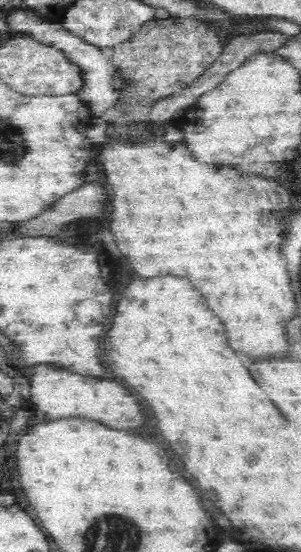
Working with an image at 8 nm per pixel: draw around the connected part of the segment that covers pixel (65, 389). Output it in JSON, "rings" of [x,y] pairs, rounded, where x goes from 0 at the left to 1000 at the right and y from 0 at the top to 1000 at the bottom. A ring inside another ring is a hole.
{"rings":[[[120,661],[90,674],[100,690],[100,726],[120,743],[153,746],[153,757],[226,757],[226,754],[286,754],[306,761],[339,764],[346,772],[385,775],[385,779],[425,779],[425,775],[465,775],[478,772],[485,757],[472,746],[472,736],[458,728],[458,717],[432,714],[419,699],[372,685],[332,685],[332,681],[272,681],[246,678],[233,670],[186,670],[166,661]]]}

